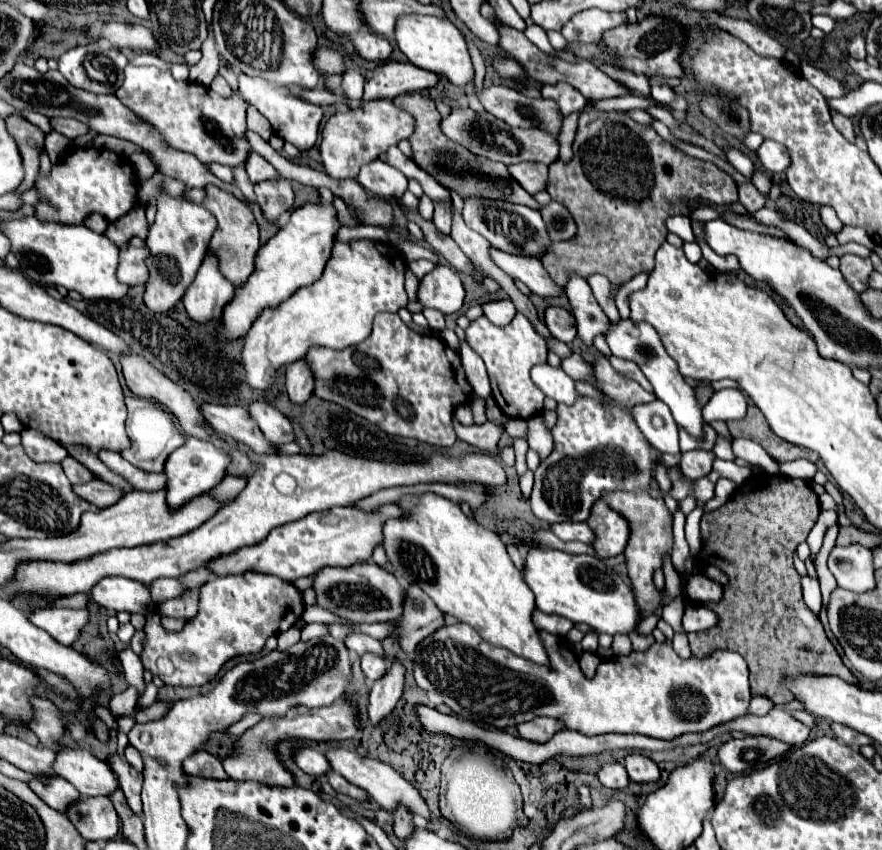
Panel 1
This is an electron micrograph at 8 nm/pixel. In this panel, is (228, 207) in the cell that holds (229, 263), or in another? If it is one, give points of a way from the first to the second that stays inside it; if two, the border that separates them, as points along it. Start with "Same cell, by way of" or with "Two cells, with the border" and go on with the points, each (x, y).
Same cell, by way of (227, 235)

